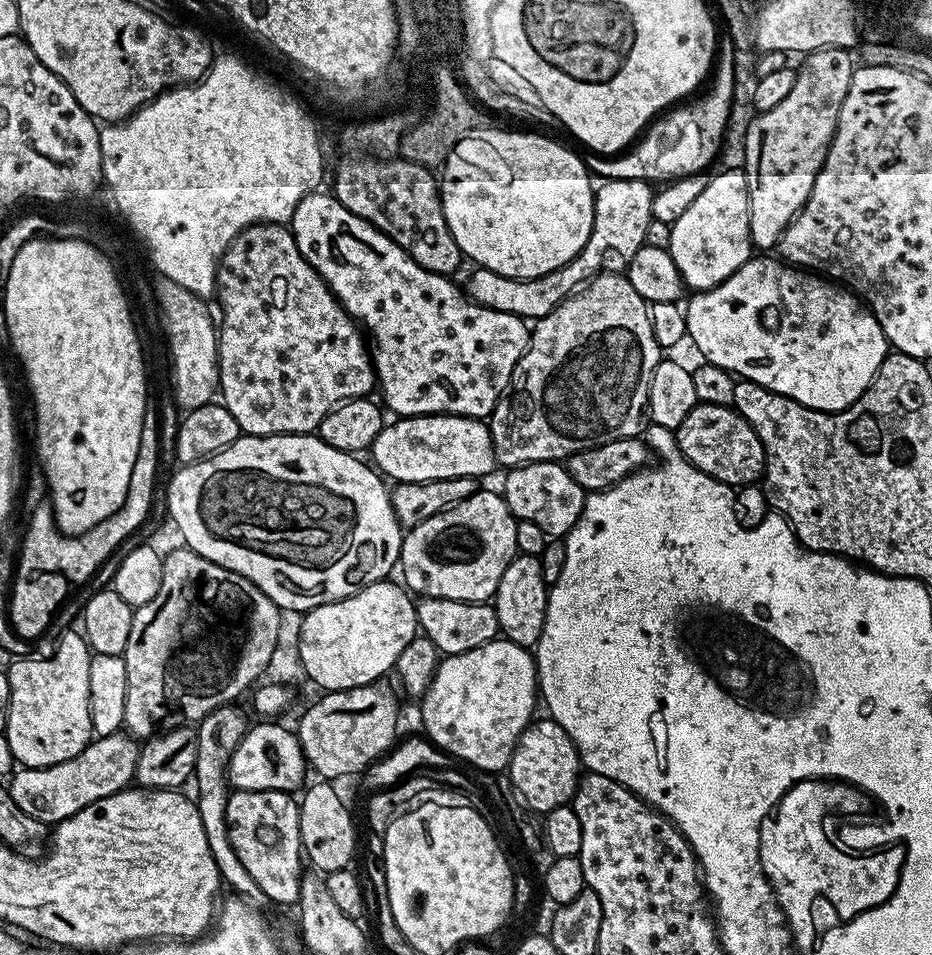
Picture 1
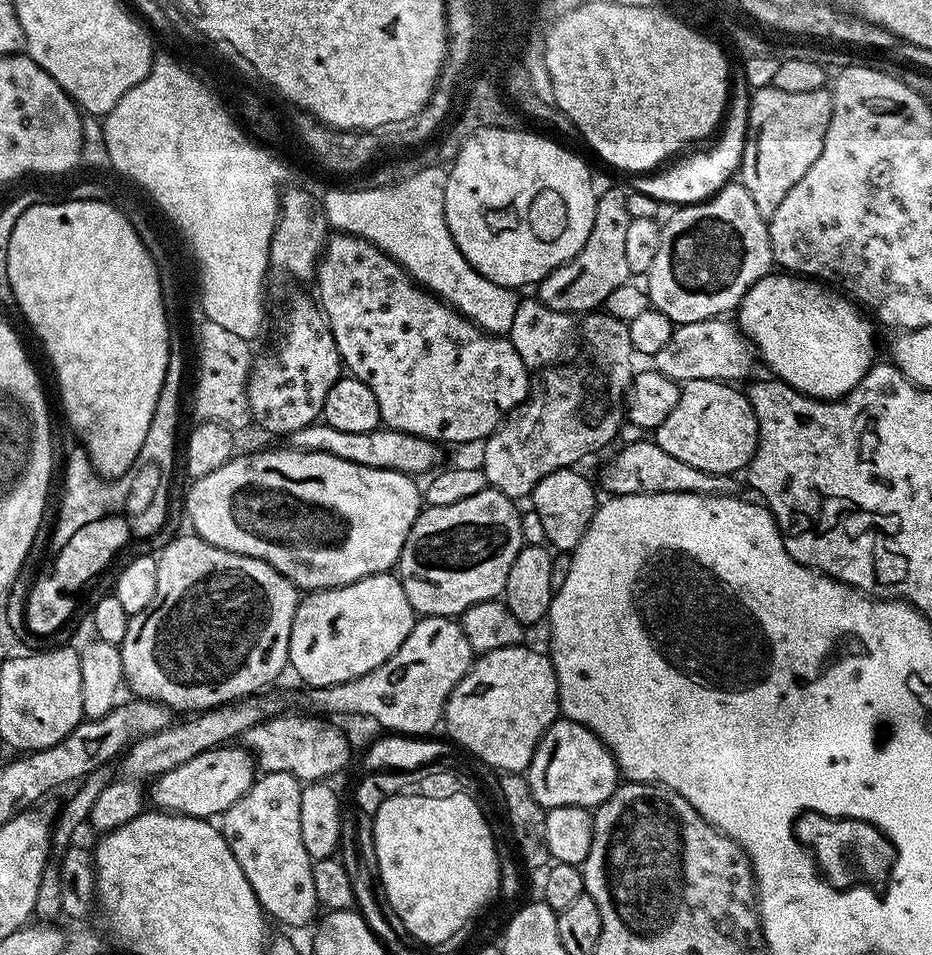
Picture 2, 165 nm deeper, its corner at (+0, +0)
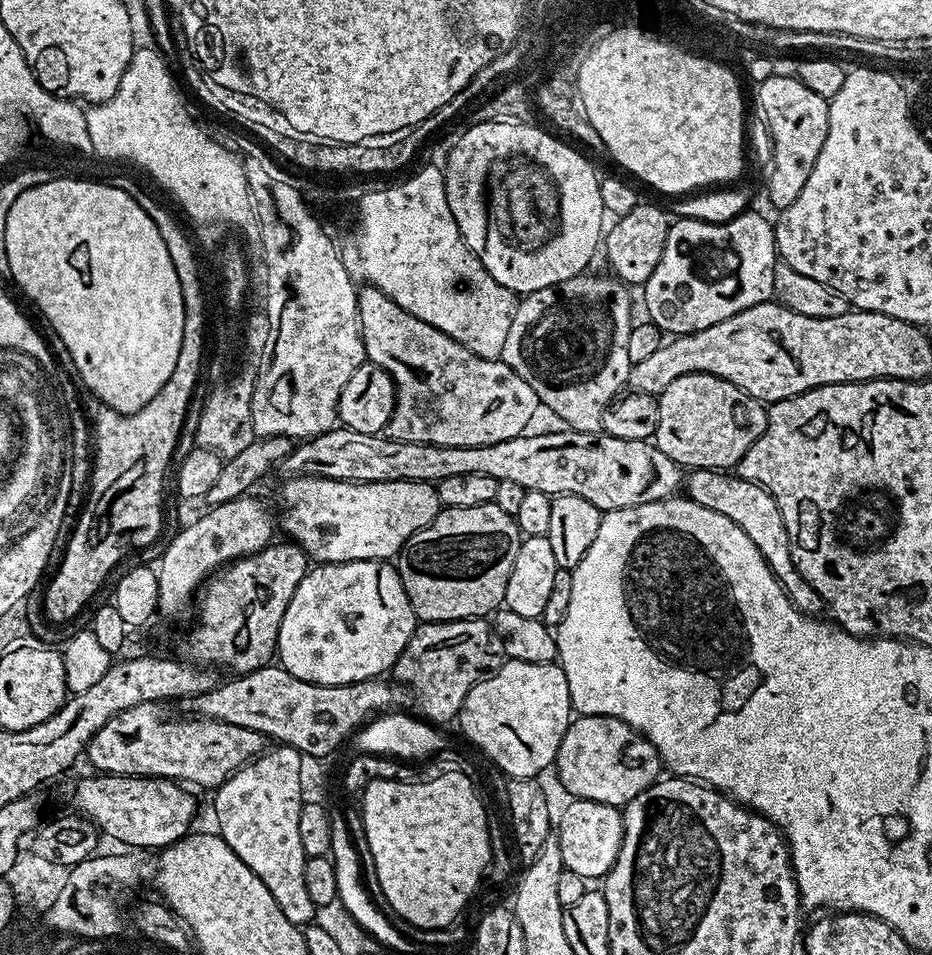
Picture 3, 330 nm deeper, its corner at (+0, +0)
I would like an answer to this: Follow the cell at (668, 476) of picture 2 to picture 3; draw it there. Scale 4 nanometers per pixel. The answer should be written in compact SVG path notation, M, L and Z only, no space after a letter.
M694 468L686 476L686 496L698 506L706 506L706 510L718 510L718 514L726 514L726 518L730 518L730 522L734 522L734 526L738 526L742 534L754 542L754 546L758 546L758 554L762 554L766 566L770 566L774 578L799 612L816 616L825 611L826 605L818 590L814 590L814 586L810 586L810 582L798 574L798 566L794 566L794 558L790 554L790 534L786 534L782 510L778 510L778 502L761 484L728 470Z

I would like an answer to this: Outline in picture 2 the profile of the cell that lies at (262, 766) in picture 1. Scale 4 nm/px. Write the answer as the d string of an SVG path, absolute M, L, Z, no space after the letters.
M221 746L206 750L198 754L198 758L190 758L190 762L182 762L182 766L174 766L174 770L166 770L166 774L155 777L150 784L150 800L156 803L153 805L157 809L181 816L220 818L238 798L245 796L257 779L256 761L247 748Z

